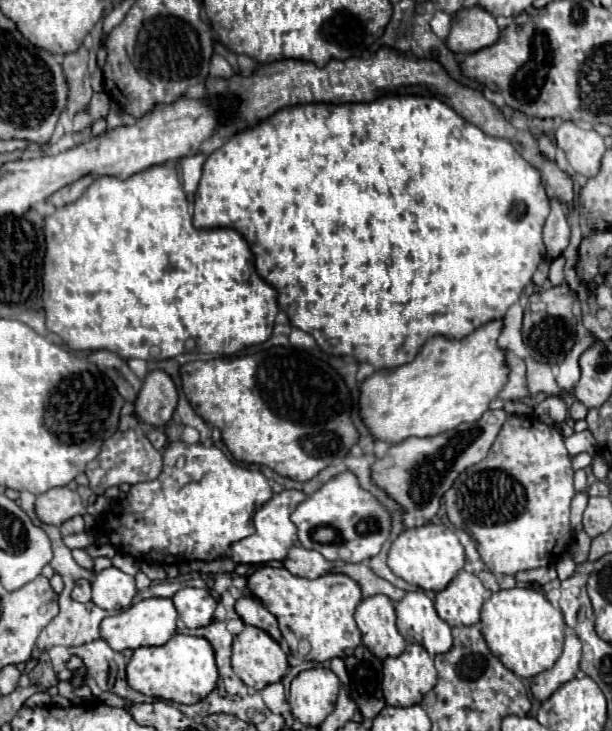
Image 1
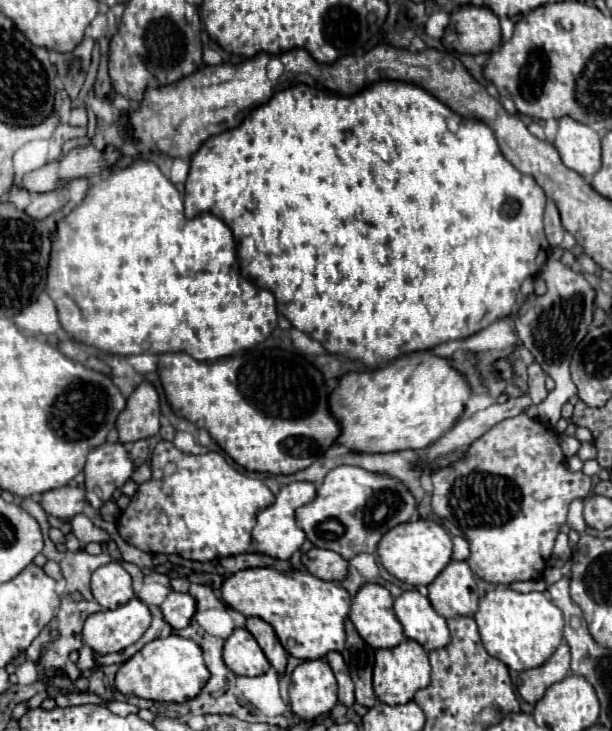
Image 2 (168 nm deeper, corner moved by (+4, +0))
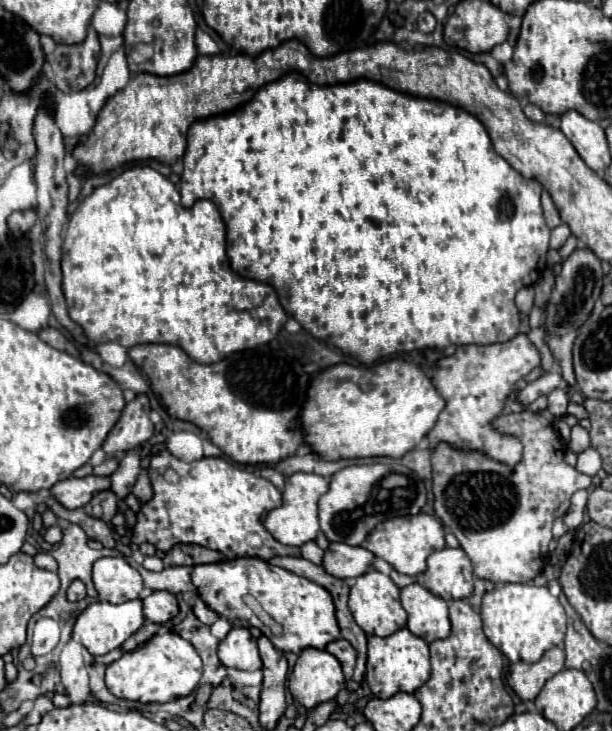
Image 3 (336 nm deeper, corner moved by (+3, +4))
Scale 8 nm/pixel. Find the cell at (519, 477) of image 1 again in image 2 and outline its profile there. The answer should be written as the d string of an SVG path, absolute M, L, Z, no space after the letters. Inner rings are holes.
M519 414L515 418L507 418L503 422L499 422L497 426L493 426L487 434L483 434L479 440L475 440L467 452L467 456L447 468L441 468L441 470L435 470L431 474L433 478L433 500L431 500L431 506L433 506L433 512L441 518L441 524L453 534L463 534L471 546L471 556L469 556L469 566L473 568L473 572L487 580L487 582L493 582L493 584L511 584L515 580L539 580L543 576L543 568L545 568L545 562L549 560L551 556L551 550L553 550L553 544L555 544L555 538L559 534L559 528L567 522L567 510L569 510L569 504L575 500L575 498L583 498L583 496L589 496L591 492L591 478L581 474L581 472L569 472L567 466L565 466L565 456L563 456L563 450L559 446L559 436L553 428L529 418L527 414Z

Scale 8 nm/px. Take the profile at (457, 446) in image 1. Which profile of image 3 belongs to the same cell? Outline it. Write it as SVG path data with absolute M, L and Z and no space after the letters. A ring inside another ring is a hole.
M546 372L546 374L542 374L538 380L526 384L526 388L520 390L518 402L524 404L524 406L528 406L528 404L532 404L538 396L548 396L552 390L560 388L562 384L564 384L564 380L562 380L560 372Z

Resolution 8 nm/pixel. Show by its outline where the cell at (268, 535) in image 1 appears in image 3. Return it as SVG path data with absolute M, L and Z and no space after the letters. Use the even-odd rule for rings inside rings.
M296 472L292 476L286 478L286 488L282 492L282 506L268 512L266 516L266 530L282 544L290 544L290 546L302 546L310 540L316 540L320 526L318 526L318 498L328 490L328 480L318 476L318 474L304 474L304 472Z

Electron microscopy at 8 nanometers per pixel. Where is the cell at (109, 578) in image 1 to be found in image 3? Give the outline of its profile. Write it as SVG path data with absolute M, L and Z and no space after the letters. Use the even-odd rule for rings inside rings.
M122 556L100 558L94 564L92 580L98 590L98 598L112 604L134 600L144 588L138 570L132 568Z

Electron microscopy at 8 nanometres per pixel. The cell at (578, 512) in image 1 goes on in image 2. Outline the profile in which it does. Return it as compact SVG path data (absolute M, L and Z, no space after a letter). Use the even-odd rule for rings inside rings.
M559 533L554 544L552 557L560 558L563 561L571 559L572 550L569 547L569 538L566 533Z

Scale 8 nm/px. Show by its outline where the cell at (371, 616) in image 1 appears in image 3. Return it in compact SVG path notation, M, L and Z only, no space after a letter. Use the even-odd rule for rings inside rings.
M370 570L356 578L356 584L350 588L348 598L350 612L354 614L356 624L366 632L374 636L390 636L396 630L406 626L406 610L400 604L400 588L392 582L390 576Z

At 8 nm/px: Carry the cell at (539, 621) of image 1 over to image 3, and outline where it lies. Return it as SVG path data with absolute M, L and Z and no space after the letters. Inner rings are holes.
M504 584L486 592L482 600L482 622L488 640L502 650L510 662L538 662L546 650L564 640L566 612L546 586Z

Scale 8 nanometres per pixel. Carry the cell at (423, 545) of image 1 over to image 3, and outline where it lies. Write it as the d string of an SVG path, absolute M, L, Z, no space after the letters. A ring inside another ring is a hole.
M420 512L416 516L398 516L398 518L384 520L382 524L376 524L374 532L370 532L370 536L366 536L364 548L368 548L374 556L392 564L392 568L398 570L400 574L416 576L426 570L426 558L432 552L446 548L444 528L438 518L424 514L424 512Z

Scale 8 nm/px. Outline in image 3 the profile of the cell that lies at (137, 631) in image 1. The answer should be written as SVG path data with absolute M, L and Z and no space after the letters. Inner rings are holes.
M128 600L122 604L110 604L110 602L94 602L90 604L86 610L80 612L80 616L74 622L72 628L72 640L80 642L82 646L86 646L86 650L92 656L100 656L106 654L114 648L118 648L126 638L130 638L140 626L144 624L144 616L142 616L142 602L136 600Z

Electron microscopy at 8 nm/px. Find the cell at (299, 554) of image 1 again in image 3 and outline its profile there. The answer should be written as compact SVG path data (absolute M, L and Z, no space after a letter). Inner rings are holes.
M332 542L324 554L324 570L336 578L356 578L368 572L374 554L364 546L348 546Z

